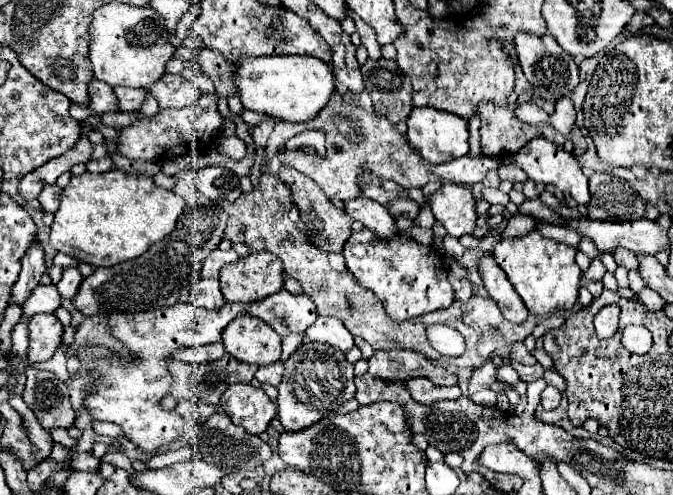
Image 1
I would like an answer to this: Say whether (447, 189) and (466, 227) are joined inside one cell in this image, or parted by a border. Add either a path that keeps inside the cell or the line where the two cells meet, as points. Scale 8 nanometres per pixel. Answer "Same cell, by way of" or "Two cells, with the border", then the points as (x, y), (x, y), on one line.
Same cell, by way of (453, 208)

